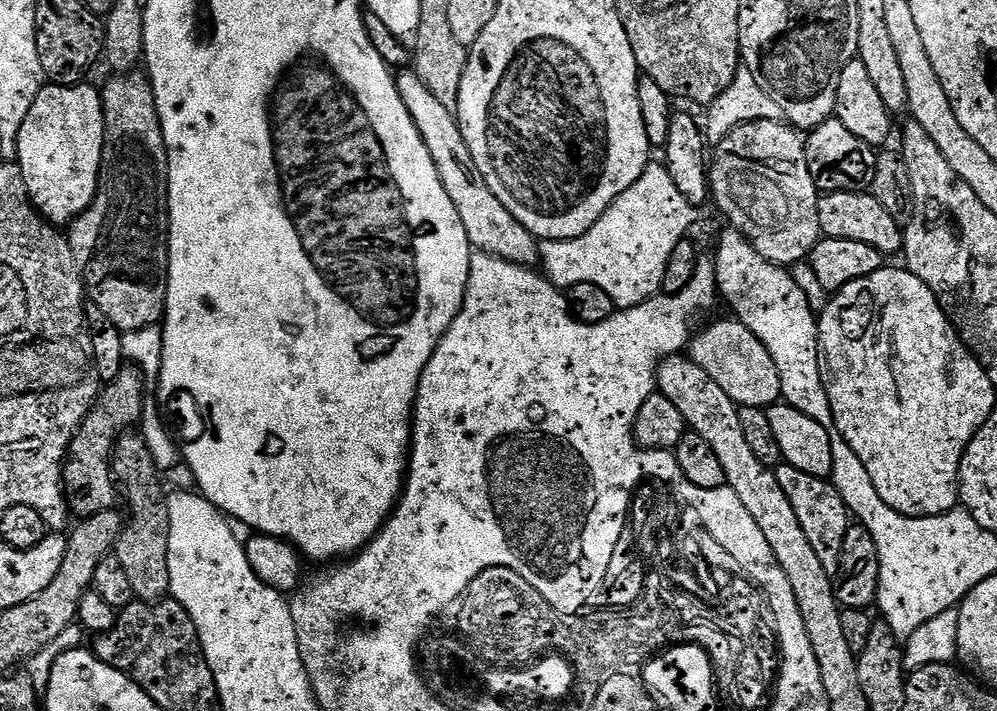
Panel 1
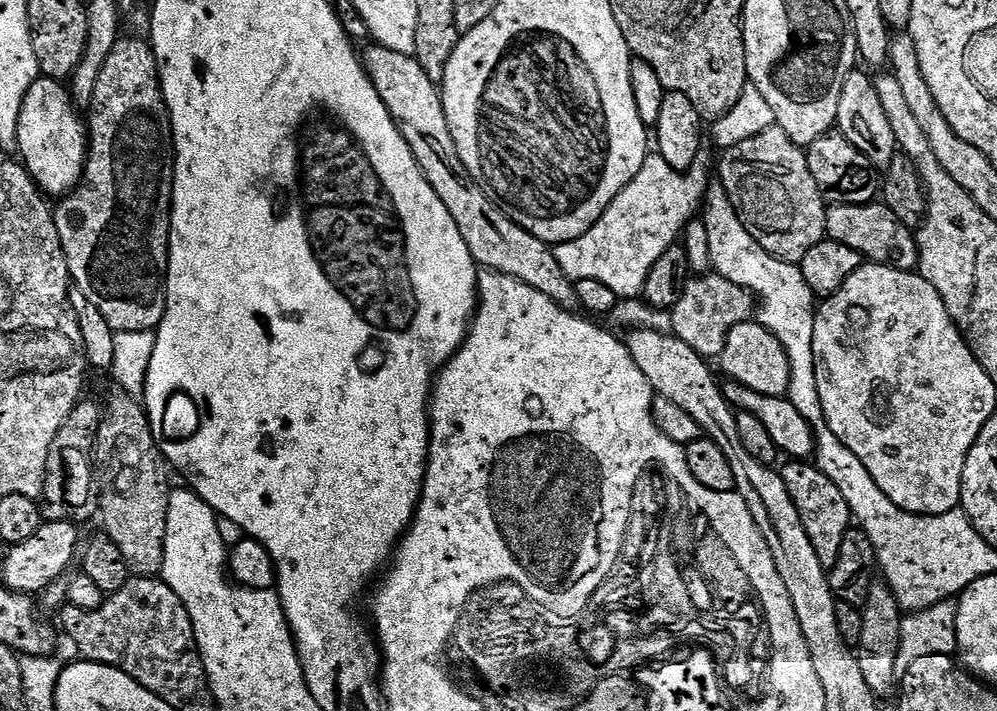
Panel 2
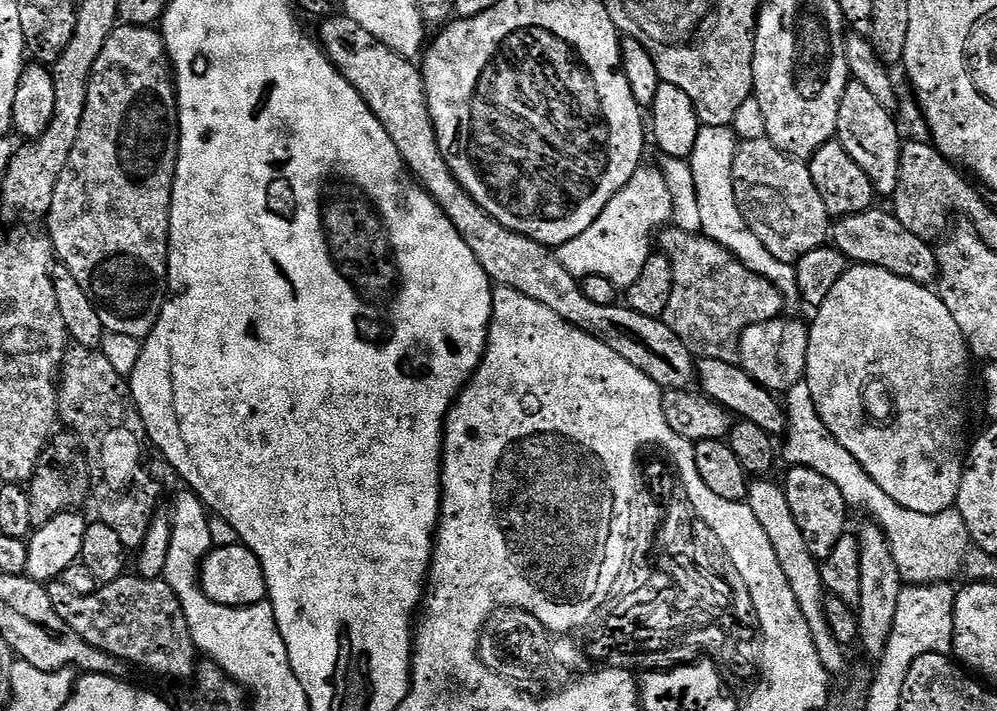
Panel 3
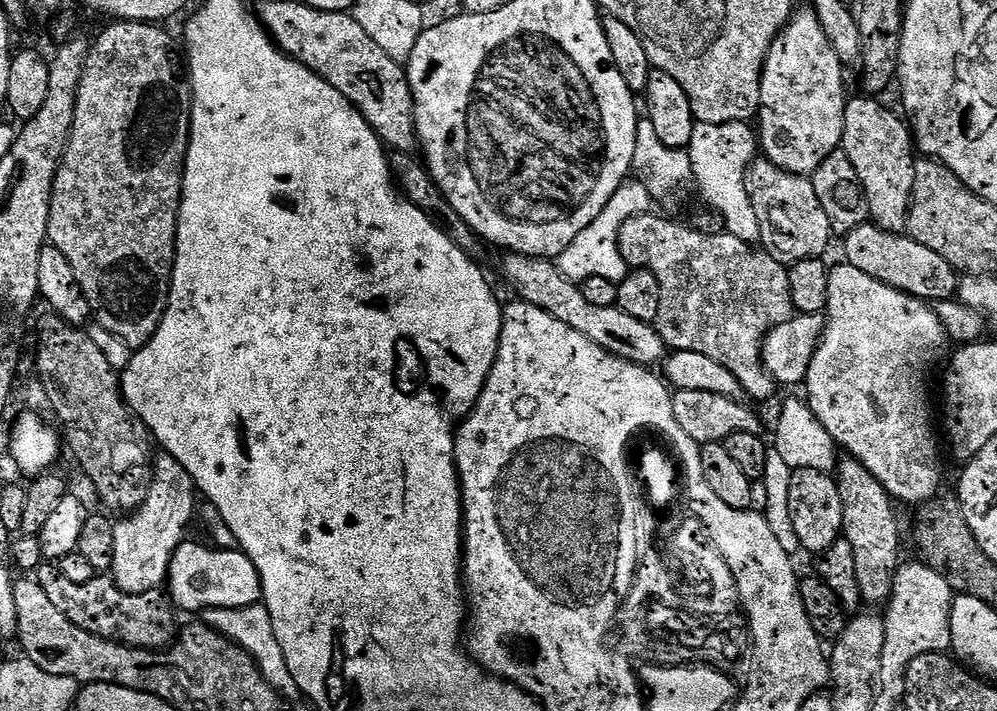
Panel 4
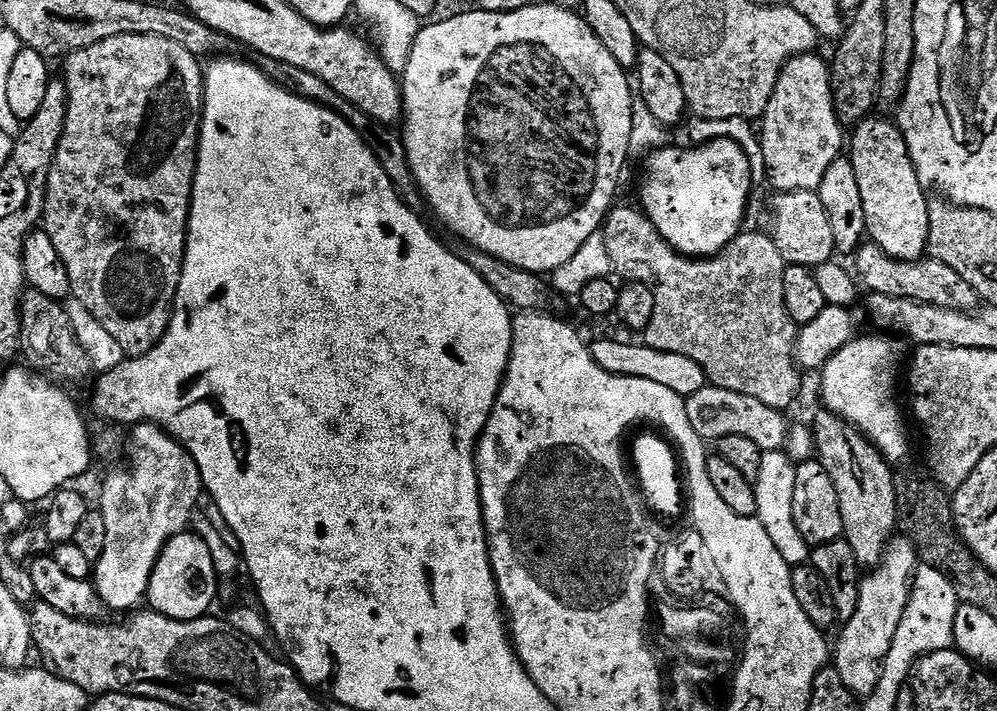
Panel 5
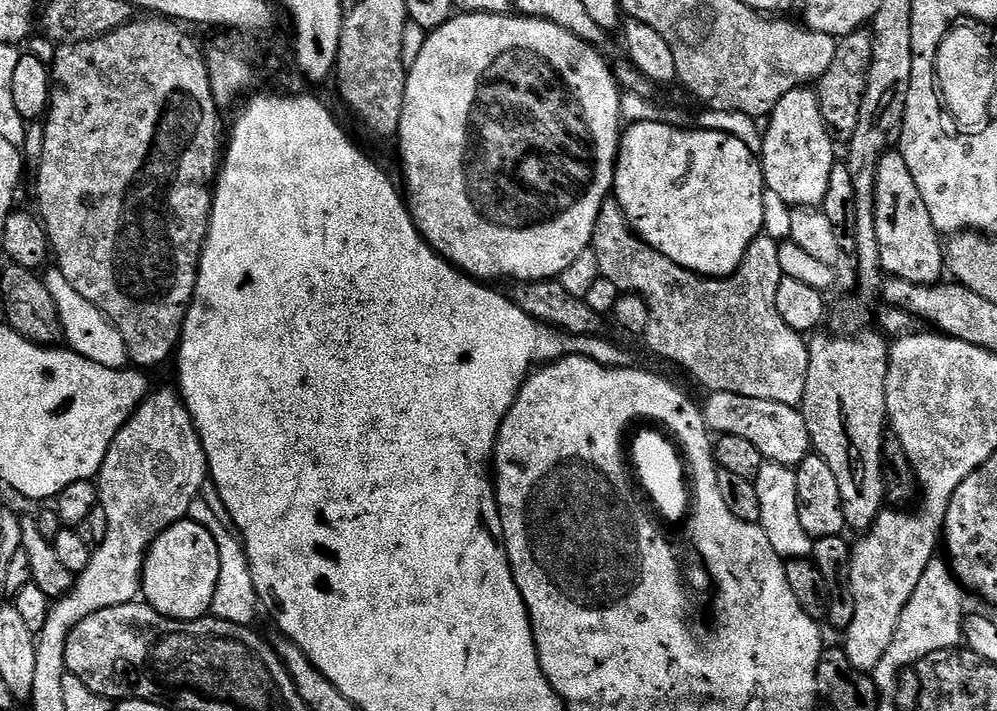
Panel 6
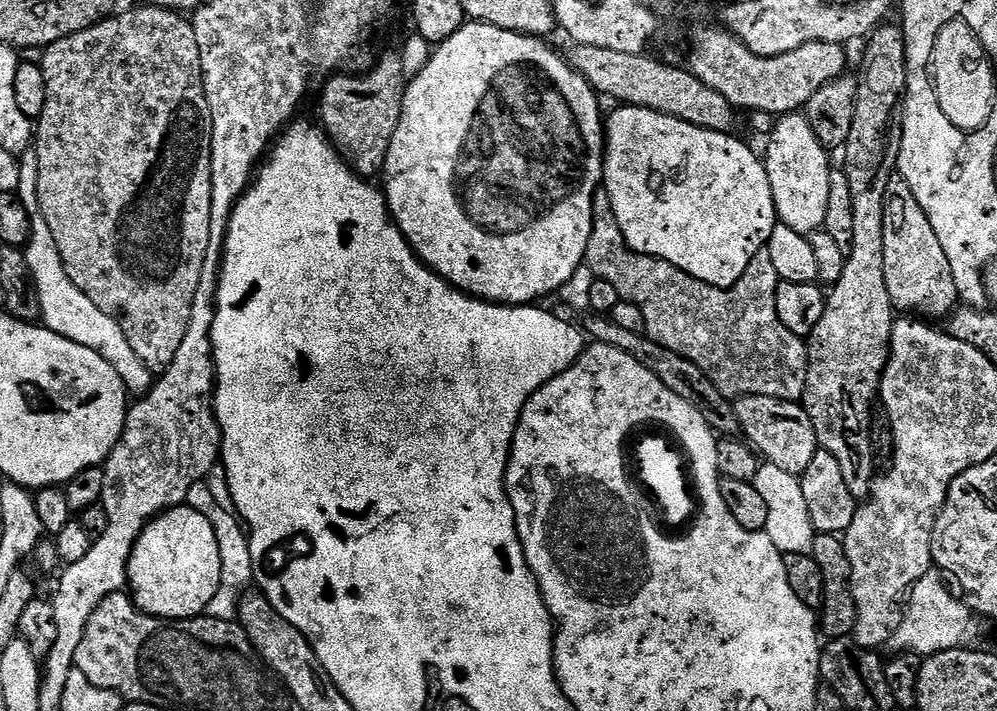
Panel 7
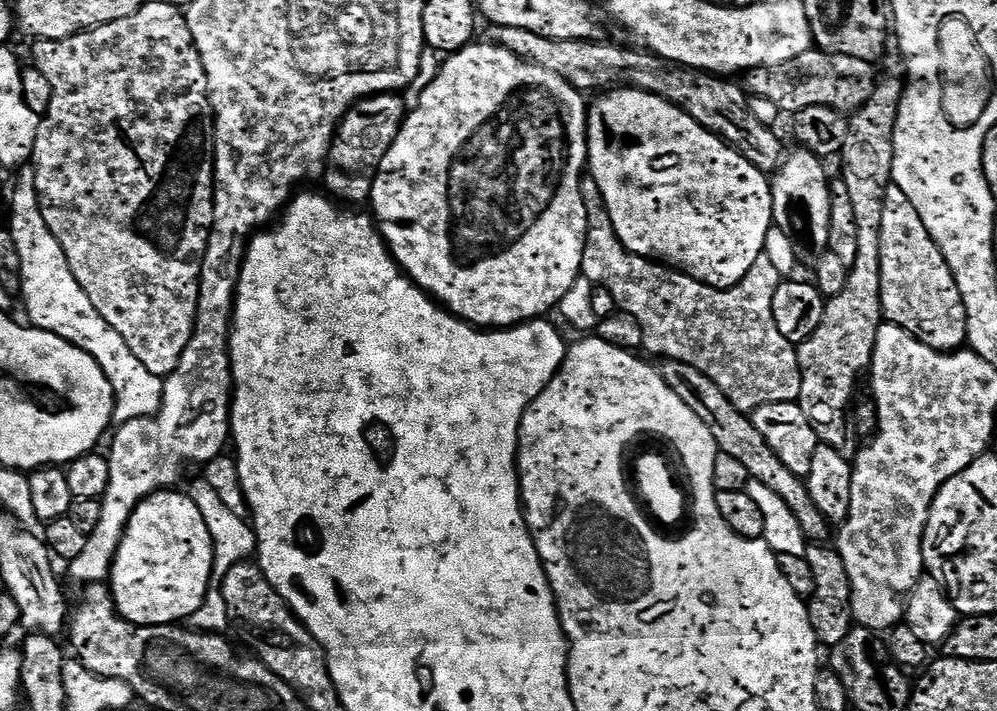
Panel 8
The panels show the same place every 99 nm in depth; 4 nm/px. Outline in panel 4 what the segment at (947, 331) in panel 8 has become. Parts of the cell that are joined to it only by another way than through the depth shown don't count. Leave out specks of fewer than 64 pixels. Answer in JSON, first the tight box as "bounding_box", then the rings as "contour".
{"bounding_box":[842,94,917,233],"contour":[[[859,94],[847,101],[844,105],[844,133],[842,134],[842,151],[846,154],[846,158],[850,158],[851,164],[854,165],[854,171],[858,173],[858,182],[862,182],[862,190],[866,194],[866,202],[868,203],[868,214],[871,223],[876,224],[882,230],[887,232],[903,233],[908,226],[908,211],[910,210],[910,202],[912,201],[912,191],[914,190],[914,166],[916,165],[917,157],[912,156],[914,153],[914,137],[910,131],[909,125],[903,119],[899,120],[890,109],[884,104],[879,104],[879,99],[873,98],[868,94]]]}

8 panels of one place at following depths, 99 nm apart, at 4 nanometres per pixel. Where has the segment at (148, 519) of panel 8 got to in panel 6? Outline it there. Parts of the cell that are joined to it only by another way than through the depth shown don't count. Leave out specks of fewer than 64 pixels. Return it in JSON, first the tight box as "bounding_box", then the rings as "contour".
{"bounding_box":[142,518,219,620],"contour":[[[187,518],[171,524],[148,548],[144,555],[144,574],[142,577],[143,599],[158,614],[169,616],[172,620],[203,620],[209,615],[214,602],[214,590],[218,586],[219,554],[218,542],[198,522]]]}

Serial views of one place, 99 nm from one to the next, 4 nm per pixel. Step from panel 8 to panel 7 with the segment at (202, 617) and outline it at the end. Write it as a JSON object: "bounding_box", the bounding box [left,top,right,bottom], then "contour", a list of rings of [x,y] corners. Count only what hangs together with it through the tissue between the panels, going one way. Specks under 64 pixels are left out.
{"bounding_box":[186,482,253,621],"contour":[[[201,482],[190,486],[186,504],[187,507],[198,510],[210,522],[210,526],[214,526],[214,538],[218,538],[218,552],[222,559],[218,590],[215,591],[214,598],[210,598],[207,615],[218,621],[235,621],[239,611],[240,593],[244,590],[242,588],[253,581],[248,535],[233,511],[216,504],[215,494],[206,485],[207,483]]]}

